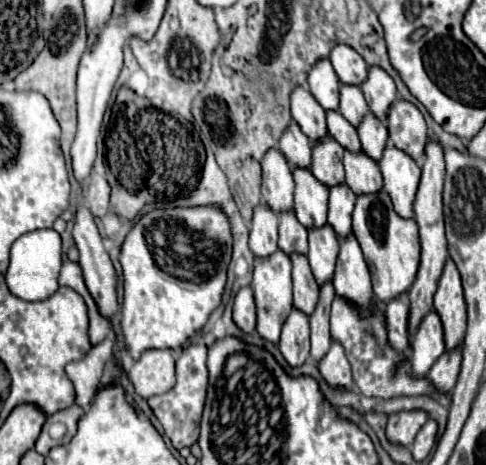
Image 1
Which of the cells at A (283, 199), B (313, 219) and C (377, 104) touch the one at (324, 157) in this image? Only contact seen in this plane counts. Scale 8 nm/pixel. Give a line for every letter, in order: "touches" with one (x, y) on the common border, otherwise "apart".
A: apart
B: touches (318, 180)
C: apart

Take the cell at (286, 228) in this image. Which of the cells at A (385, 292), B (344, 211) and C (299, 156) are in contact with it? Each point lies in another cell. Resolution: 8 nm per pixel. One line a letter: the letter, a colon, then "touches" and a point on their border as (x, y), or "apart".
A: apart
B: apart
C: apart

